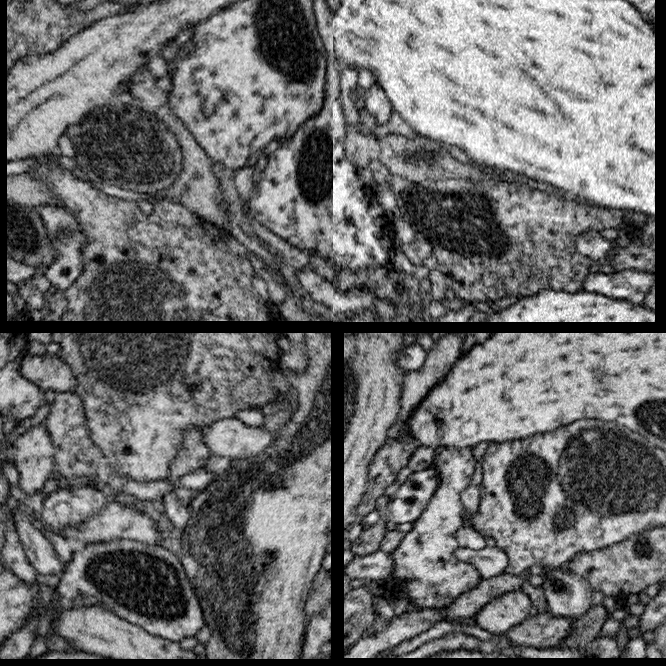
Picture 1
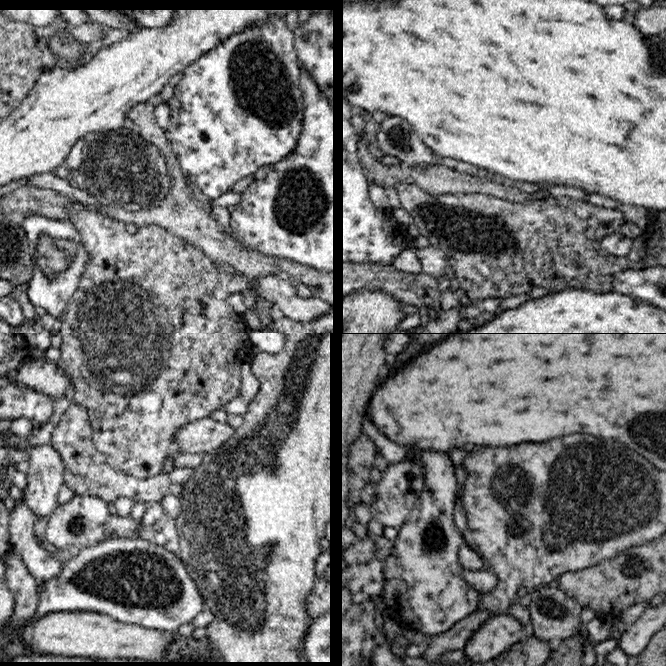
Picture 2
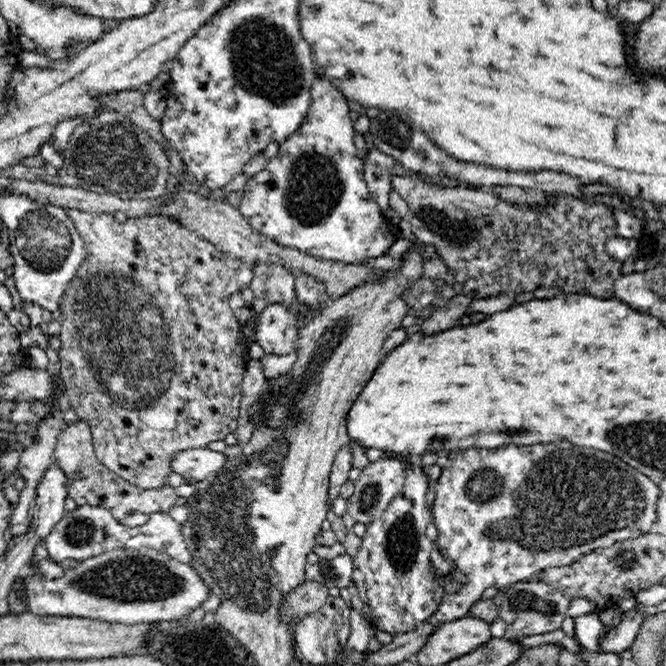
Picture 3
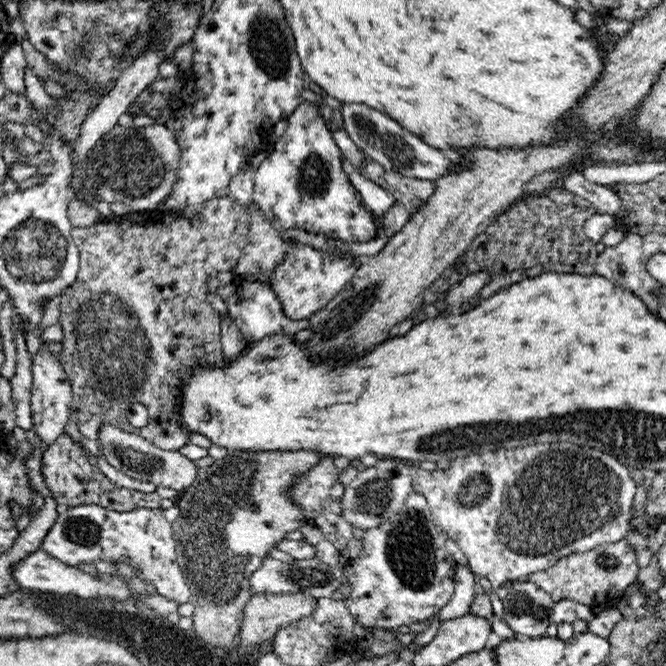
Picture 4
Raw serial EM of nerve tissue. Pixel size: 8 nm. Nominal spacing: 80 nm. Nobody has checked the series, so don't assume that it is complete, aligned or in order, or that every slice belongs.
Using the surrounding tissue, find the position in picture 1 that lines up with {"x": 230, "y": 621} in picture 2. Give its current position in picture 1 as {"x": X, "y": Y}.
{"x": 221, "y": 637}

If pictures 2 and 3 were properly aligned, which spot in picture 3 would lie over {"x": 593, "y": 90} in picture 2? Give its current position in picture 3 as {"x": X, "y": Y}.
{"x": 584, "y": 81}

